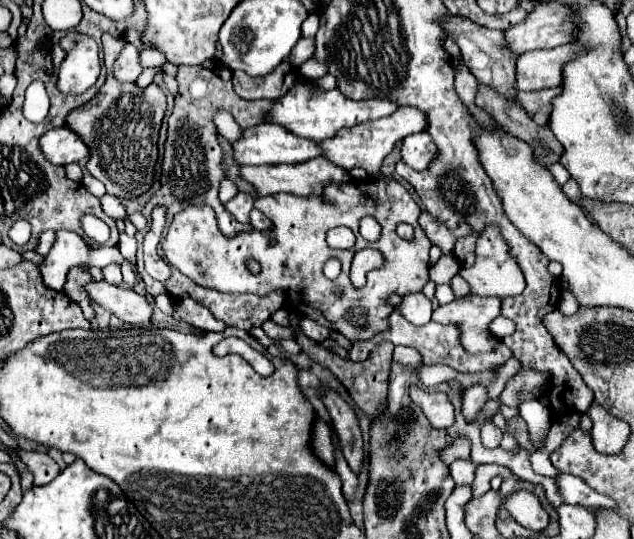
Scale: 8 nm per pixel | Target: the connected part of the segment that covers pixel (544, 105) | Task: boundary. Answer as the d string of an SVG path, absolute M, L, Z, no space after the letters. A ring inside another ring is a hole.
M553 87L553 89L541 89L541 91L529 91L517 93L517 101L521 103L521 107L525 109L525 113L537 123L537 125L547 125L549 119L549 111L551 111L551 99L557 97L561 93L561 87Z

